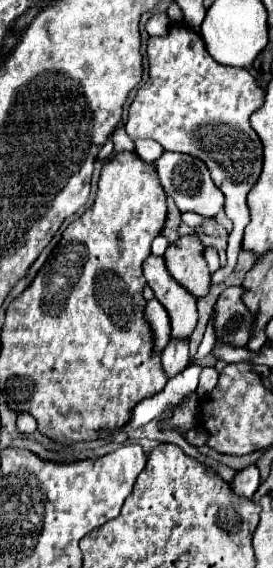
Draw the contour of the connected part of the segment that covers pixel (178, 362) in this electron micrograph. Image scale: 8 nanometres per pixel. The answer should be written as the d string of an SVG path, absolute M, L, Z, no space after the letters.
M170 340L162 352L162 366L168 378L174 378L188 366L188 340Z

